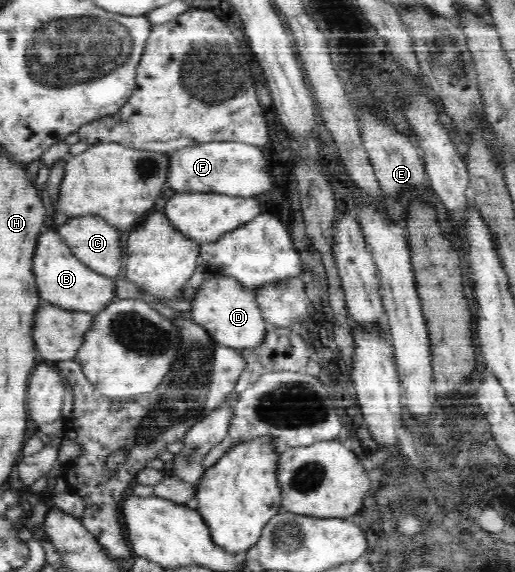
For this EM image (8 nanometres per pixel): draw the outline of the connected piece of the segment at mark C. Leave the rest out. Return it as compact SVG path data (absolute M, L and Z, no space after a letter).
M92 216L72 218L68 219L64 225L61 225L57 233L67 248L70 249L72 256L90 270L107 277L120 276L122 258L124 258L120 231L112 228L107 222L102 222L100 218L92 218Z

